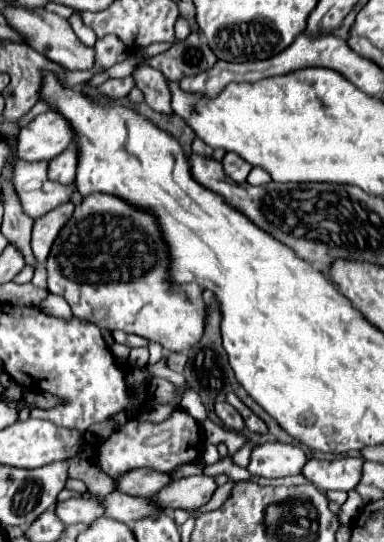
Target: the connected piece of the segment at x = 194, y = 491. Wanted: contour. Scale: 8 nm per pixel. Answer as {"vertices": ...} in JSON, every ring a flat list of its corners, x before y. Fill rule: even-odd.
{"vertices":[[198,474,198,476,188,476,188,478,176,478,168,482,156,496,154,504,160,506,162,510,166,508,186,508,194,510,204,506,216,490,216,482,210,476]]}

